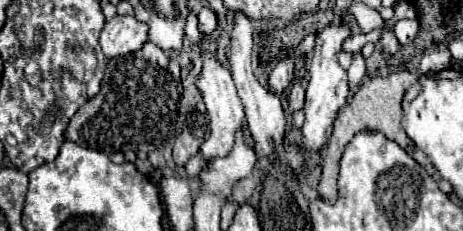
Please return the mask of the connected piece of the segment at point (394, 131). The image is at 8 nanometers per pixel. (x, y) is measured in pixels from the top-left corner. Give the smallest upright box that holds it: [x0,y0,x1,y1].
[319,70,435,204]

